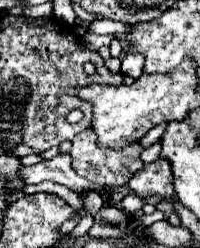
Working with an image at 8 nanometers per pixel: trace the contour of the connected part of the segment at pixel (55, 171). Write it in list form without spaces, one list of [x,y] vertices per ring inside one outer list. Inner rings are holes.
[[[63,153],[63,155],[57,155],[49,161],[41,161],[37,165],[31,165],[31,167],[23,167],[19,171],[19,177],[31,185],[31,183],[41,183],[41,181],[55,181],[55,183],[61,183],[65,187],[69,187],[71,191],[75,193],[81,193],[85,189],[93,189],[97,193],[103,193],[105,189],[101,189],[99,185],[89,185],[87,179],[81,179],[71,166],[71,155],[69,153]]]

